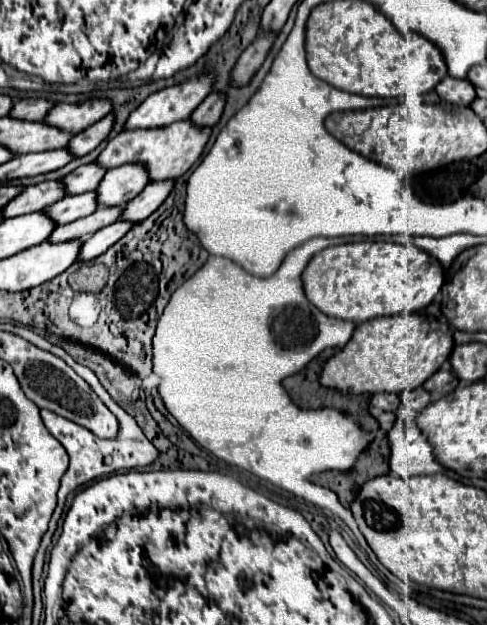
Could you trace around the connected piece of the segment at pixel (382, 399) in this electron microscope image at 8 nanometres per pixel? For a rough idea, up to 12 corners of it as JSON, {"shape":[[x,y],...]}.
{"shape":[[373,394],[371,406],[393,410],[401,406],[399,394]]}

